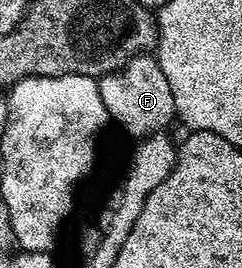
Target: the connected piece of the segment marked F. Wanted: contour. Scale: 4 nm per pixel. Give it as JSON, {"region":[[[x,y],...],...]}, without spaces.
{"region":[[[151,53],[131,58],[117,73],[106,74],[99,79],[98,85],[109,119],[115,125],[117,122],[132,140],[163,131],[164,125],[170,120],[173,121],[176,112],[174,92],[170,92],[170,84],[166,84],[166,76],[162,76],[160,63]]]}

